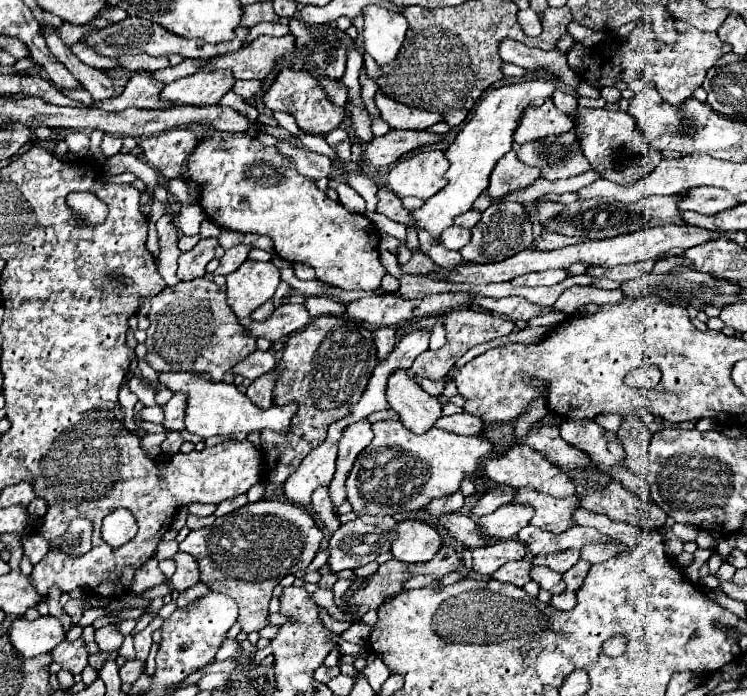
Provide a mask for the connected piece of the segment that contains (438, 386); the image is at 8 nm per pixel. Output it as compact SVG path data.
M415 377L414 380L423 388L425 392L433 397L438 397L443 394L444 385L447 378L440 379L438 381L431 381L429 379L423 379Z

